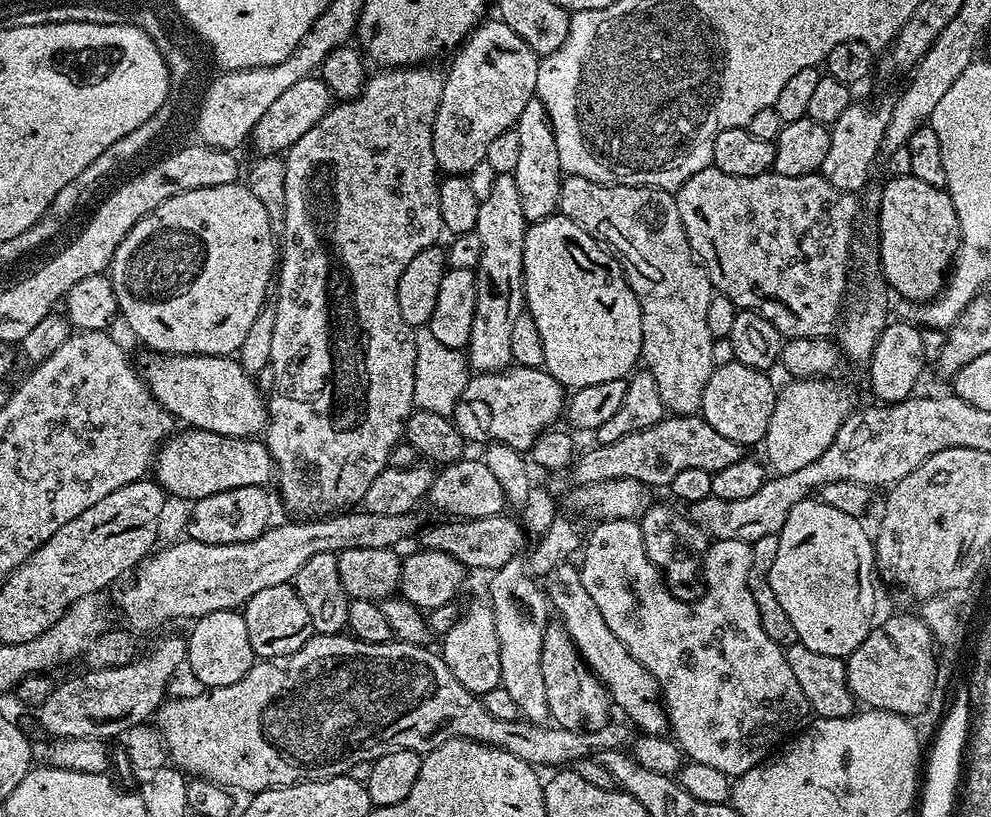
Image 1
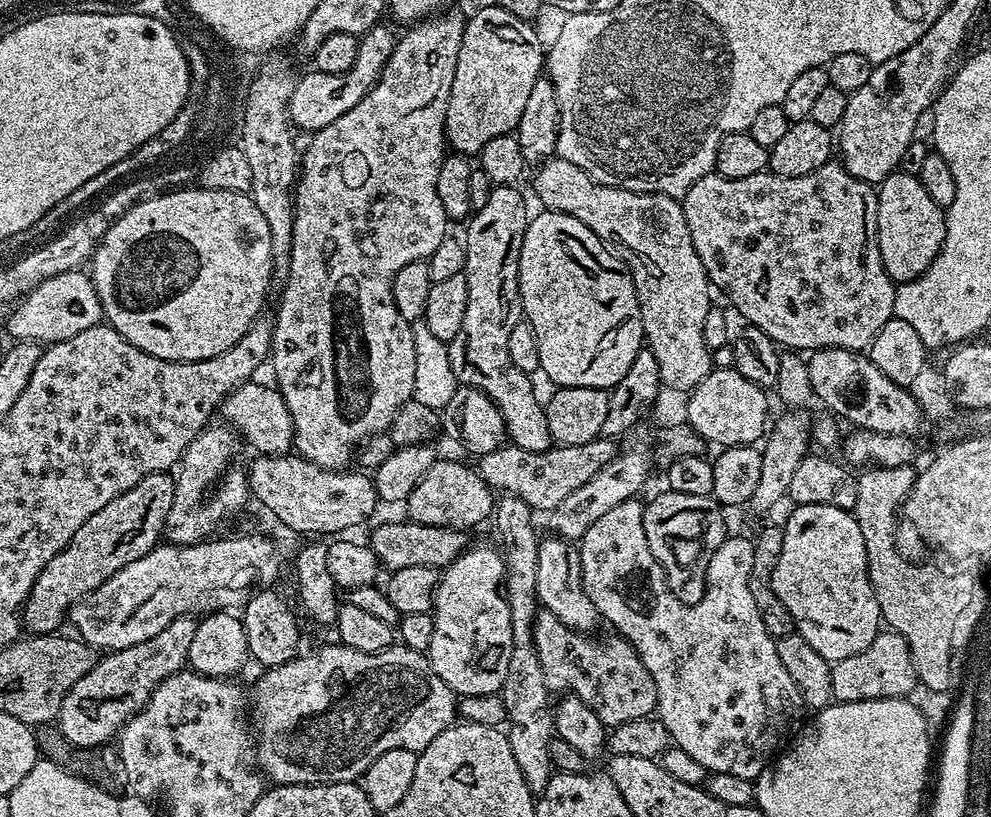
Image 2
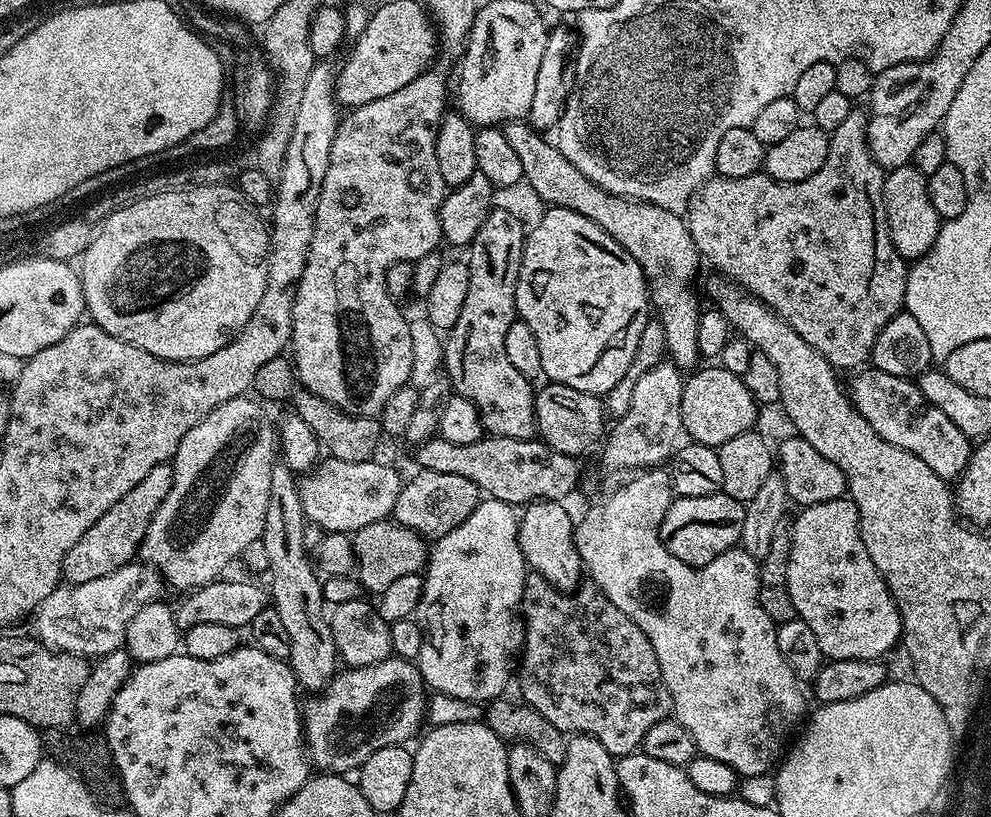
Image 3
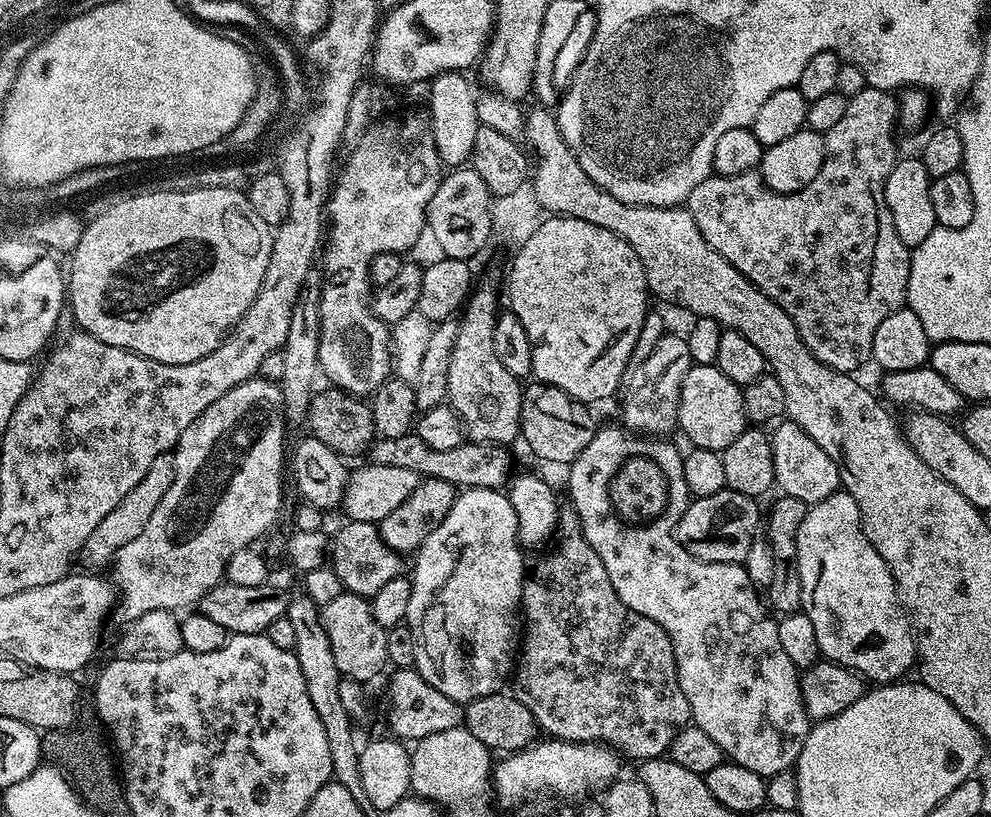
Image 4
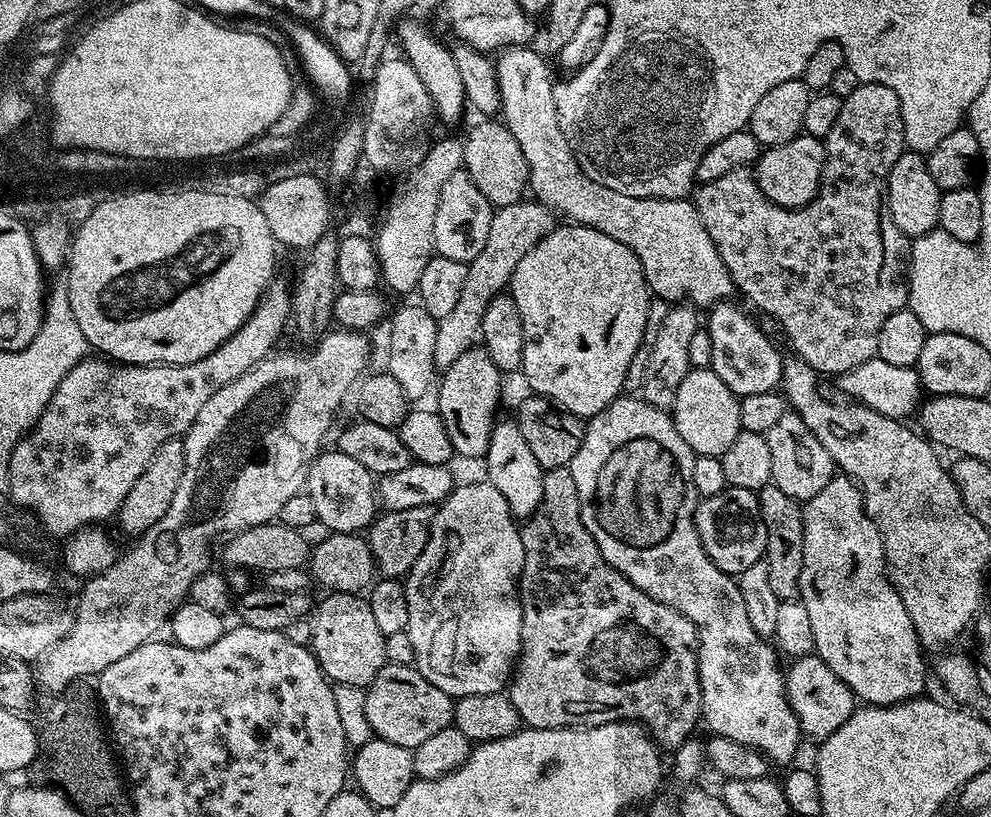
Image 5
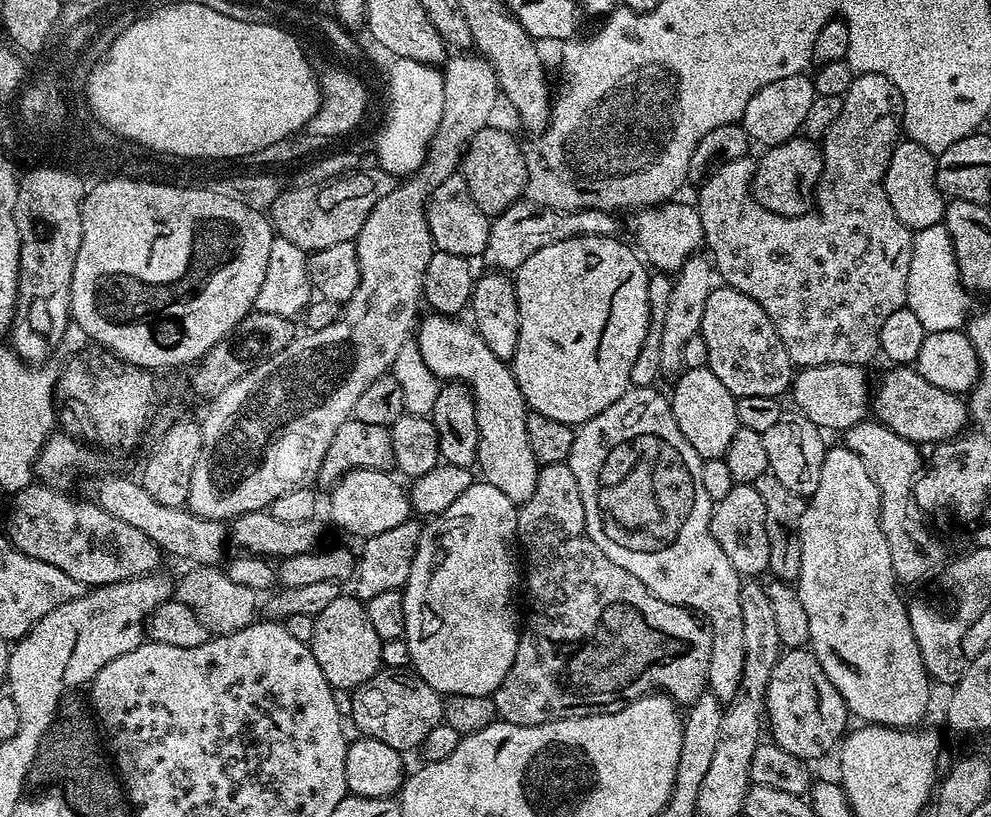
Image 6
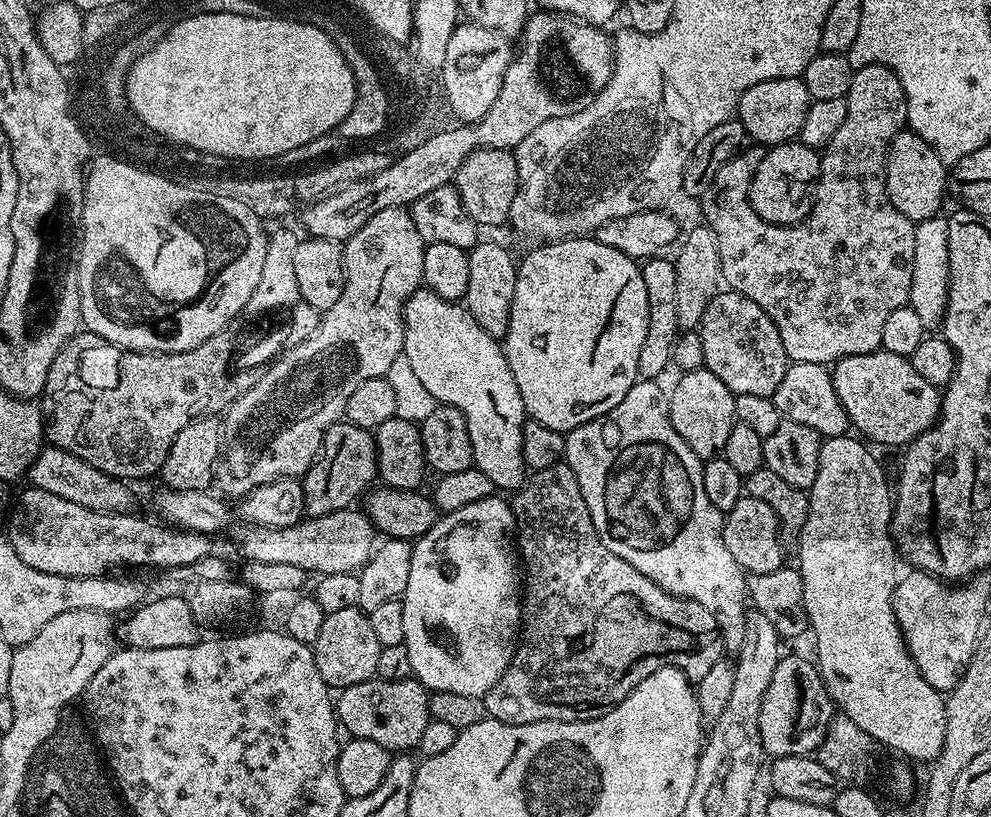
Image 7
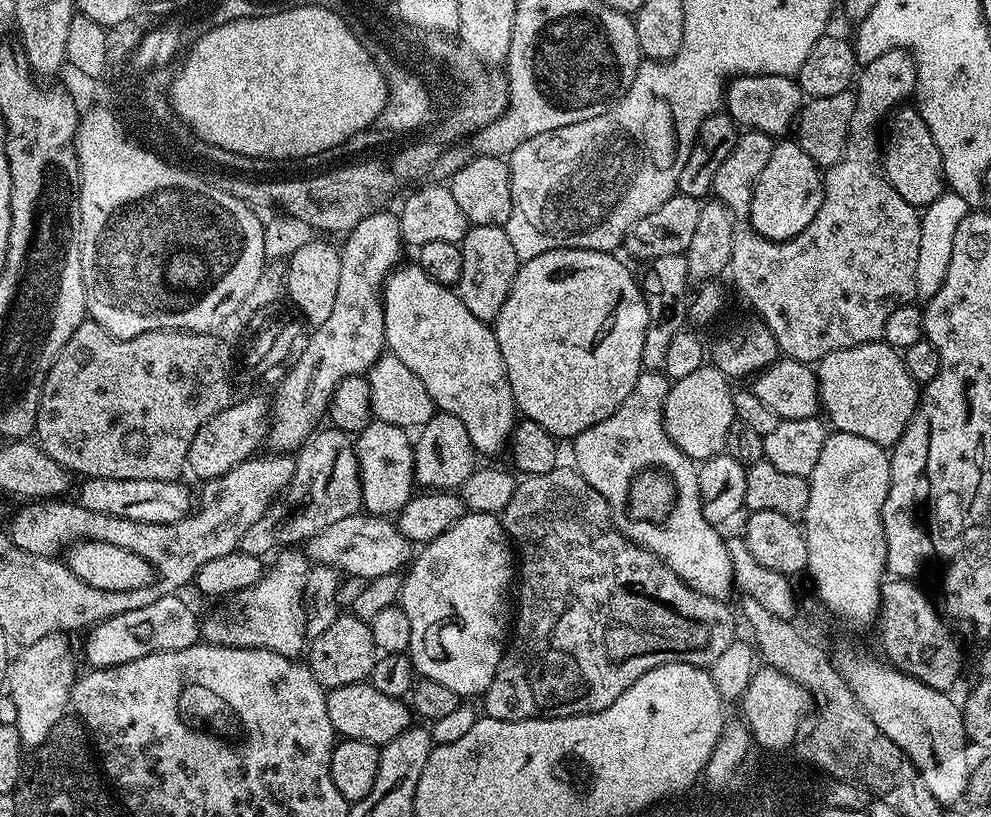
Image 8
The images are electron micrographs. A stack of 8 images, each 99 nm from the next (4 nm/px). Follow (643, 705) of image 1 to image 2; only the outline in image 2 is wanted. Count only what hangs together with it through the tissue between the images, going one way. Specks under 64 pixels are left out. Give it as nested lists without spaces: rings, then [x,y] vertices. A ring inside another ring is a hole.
[[[552,534],[549,540],[540,540],[538,546],[538,590],[537,601],[543,611],[550,612],[559,620],[566,622],[574,629],[591,631],[596,623],[601,623],[600,611],[590,602],[584,589],[582,578],[582,558],[580,549],[573,541],[564,540],[558,534]]]

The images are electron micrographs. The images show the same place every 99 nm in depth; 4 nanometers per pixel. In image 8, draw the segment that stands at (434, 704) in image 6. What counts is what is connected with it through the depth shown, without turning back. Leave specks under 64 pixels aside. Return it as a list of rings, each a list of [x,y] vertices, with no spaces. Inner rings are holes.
[[[371,682],[327,689],[326,714],[330,714],[337,737],[377,746],[389,744],[414,724],[414,713],[401,697],[382,694],[382,690],[374,690]]]

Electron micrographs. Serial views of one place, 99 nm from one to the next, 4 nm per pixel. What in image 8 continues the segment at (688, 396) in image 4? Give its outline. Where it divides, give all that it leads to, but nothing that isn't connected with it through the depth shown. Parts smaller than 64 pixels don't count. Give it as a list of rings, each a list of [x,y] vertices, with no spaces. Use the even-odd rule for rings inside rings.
[[[713,366],[694,370],[694,374],[675,381],[669,387],[664,403],[664,425],[674,446],[678,446],[678,450],[693,462],[703,462],[724,452],[726,433],[736,420],[733,391],[729,378]]]

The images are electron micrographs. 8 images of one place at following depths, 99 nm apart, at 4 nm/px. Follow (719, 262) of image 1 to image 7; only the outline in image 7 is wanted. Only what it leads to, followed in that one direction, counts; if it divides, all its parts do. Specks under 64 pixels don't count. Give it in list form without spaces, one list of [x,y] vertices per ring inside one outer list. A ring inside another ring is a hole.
[[[867,64],[864,68],[857,68],[852,73],[850,90],[846,97],[846,119],[842,126],[838,126],[838,134],[830,138],[828,147],[823,149],[820,157],[820,178],[816,182],[816,198],[812,211],[808,213],[805,220],[798,224],[771,224],[762,218],[754,210],[754,206],[748,197],[748,191],[754,178],[754,170],[758,170],[758,162],[762,162],[765,149],[760,146],[745,146],[740,153],[718,174],[714,174],[714,182],[710,182],[710,190],[699,201],[700,208],[704,211],[703,223],[714,230],[714,238],[718,238],[718,258],[720,259],[720,274],[723,283],[731,291],[745,295],[751,301],[756,302],[770,316],[774,325],[778,328],[779,337],[785,346],[789,361],[801,364],[802,362],[814,362],[825,366],[835,365],[836,361],[842,358],[850,358],[854,354],[870,354],[880,348],[882,342],[882,325],[886,323],[886,317],[894,310],[905,307],[908,304],[910,294],[910,282],[914,274],[914,234],[916,224],[906,218],[890,202],[888,187],[886,186],[886,174],[888,173],[888,147],[899,132],[905,131],[908,122],[908,107],[906,106],[906,94],[902,90],[902,82],[886,66],[881,64]]]

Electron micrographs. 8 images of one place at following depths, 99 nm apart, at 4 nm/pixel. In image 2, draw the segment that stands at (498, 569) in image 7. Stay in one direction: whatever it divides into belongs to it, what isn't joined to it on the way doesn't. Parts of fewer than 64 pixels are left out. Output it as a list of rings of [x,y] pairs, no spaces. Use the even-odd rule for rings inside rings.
[[[473,543],[455,562],[449,564],[447,568],[440,572],[440,583],[436,586],[436,597],[432,600],[431,613],[434,618],[434,638],[430,638],[430,646],[426,655],[434,666],[434,674],[438,674],[438,678],[442,678],[442,682],[446,682],[446,686],[450,686],[457,697],[499,693],[506,682],[506,670],[510,670],[510,654],[514,646],[512,611],[508,605],[508,600],[504,597],[503,591],[501,591],[504,583],[504,558],[501,549],[496,546],[491,548],[488,544],[475,544]]]

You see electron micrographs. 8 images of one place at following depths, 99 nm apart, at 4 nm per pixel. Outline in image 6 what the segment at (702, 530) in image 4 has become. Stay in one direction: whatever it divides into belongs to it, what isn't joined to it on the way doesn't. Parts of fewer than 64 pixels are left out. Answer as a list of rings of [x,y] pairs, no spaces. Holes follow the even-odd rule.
[[[733,484],[726,498],[715,501],[712,505],[710,530],[714,534],[714,542],[722,546],[722,554],[730,558],[730,566],[744,578],[756,578],[759,572],[768,568],[772,560],[774,542],[766,530],[766,506],[762,506],[762,497],[758,490],[750,484]]]

